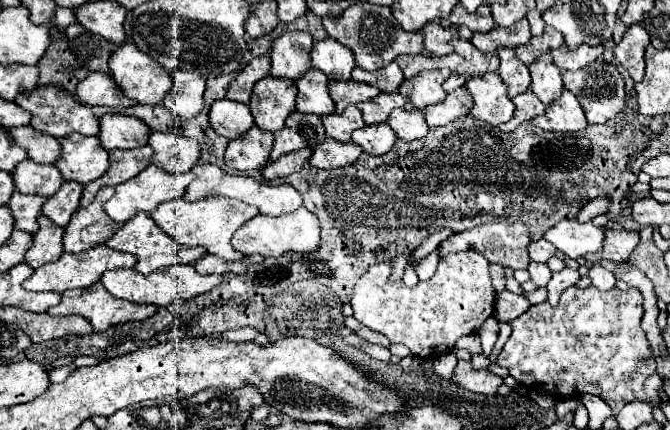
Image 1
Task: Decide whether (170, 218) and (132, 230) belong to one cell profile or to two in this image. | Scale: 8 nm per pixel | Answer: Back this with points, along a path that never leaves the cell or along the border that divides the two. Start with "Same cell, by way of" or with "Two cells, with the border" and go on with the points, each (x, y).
Two cells, with the border (151, 214), (156, 224), (167, 235), (173, 237), (175, 241), (187, 247), (204, 247), (207, 250), (207, 254)

